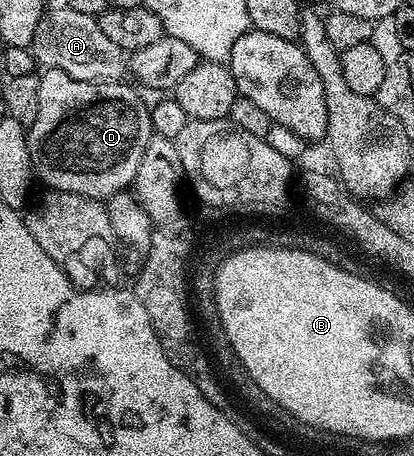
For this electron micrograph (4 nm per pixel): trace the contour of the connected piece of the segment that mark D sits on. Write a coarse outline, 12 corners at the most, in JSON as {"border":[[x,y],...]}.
{"border":[[43,69],[26,143],[39,183],[105,200],[154,134],[121,82]]}

